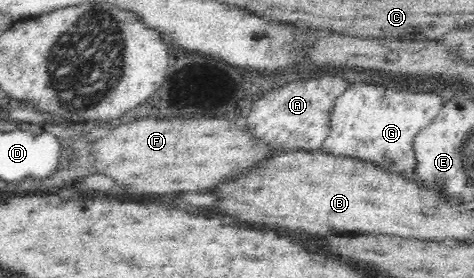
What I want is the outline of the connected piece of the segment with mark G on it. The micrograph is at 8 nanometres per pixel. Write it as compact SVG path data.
M352 83L346 93L340 95L334 103L330 119L332 131L320 150L372 161L376 165L382 165L384 169L412 177L418 163L412 147L414 137L416 133L420 133L420 129L434 121L442 105L444 101L438 93L410 93L384 85Z

